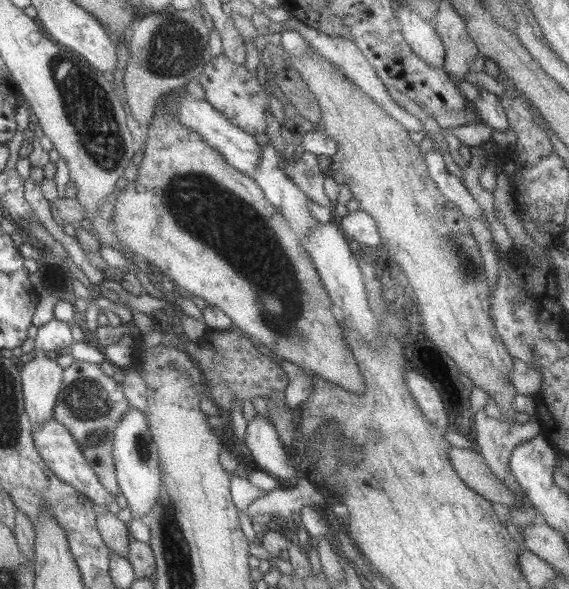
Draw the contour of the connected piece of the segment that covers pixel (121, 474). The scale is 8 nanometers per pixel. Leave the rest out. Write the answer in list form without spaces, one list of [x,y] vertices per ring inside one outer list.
[[[132,406],[128,407],[126,415],[118,421],[118,428],[114,430],[114,434],[113,457],[119,492],[126,497],[133,518],[139,518],[139,516],[148,518],[147,514],[159,500],[162,473],[158,447],[150,432],[147,416]]]

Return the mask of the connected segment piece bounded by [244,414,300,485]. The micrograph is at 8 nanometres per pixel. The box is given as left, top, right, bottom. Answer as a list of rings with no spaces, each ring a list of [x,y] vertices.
[[[256,414],[246,428],[244,442],[250,450],[250,456],[254,458],[255,468],[280,480],[287,480],[288,484],[296,485],[300,479],[298,472],[288,460],[284,445],[278,439],[278,432],[272,422]]]

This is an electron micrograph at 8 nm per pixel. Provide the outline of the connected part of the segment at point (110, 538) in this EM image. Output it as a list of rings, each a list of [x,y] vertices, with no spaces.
[[[109,511],[106,514],[97,513],[97,525],[109,553],[127,558],[132,541],[128,523],[120,521],[116,514]]]

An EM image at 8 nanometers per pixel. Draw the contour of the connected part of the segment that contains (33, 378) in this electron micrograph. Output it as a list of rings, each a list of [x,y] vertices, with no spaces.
[[[38,356],[20,366],[26,414],[32,427],[42,426],[54,419],[54,406],[62,388],[63,368],[49,356]]]

